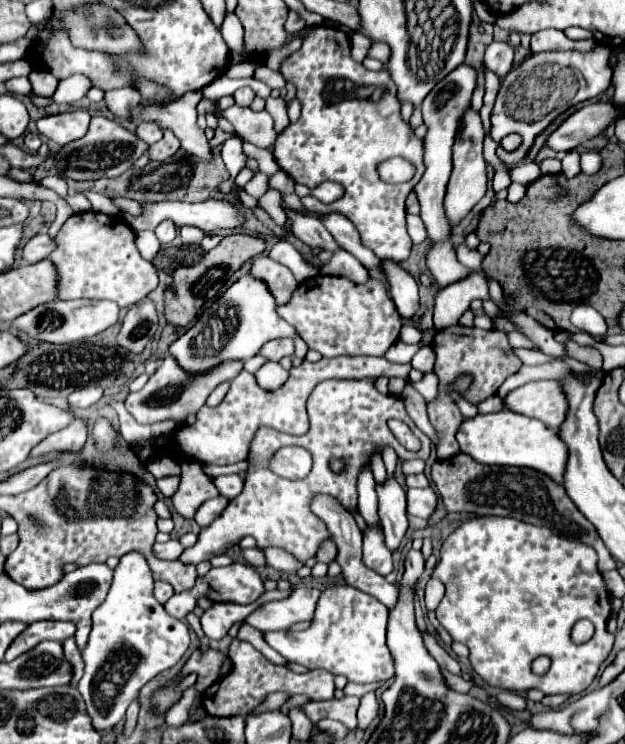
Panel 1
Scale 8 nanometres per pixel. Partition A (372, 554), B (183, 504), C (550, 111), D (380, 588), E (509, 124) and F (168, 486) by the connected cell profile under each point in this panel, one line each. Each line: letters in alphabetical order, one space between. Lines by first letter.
A
B
C E
D
F

